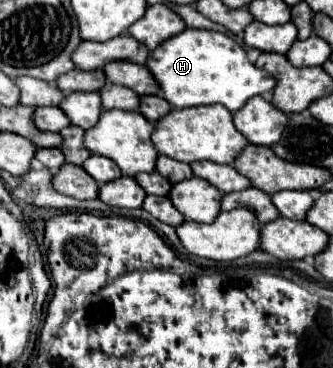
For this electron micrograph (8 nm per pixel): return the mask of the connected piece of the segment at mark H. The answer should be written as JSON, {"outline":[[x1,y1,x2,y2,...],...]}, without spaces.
{"outline":[[186,28,178,36,168,38,150,52,146,64,160,84,160,94,172,108,190,108,204,104,224,104,230,112,240,110,248,98,274,90,276,80,254,66,244,48,230,36,214,30]]}

